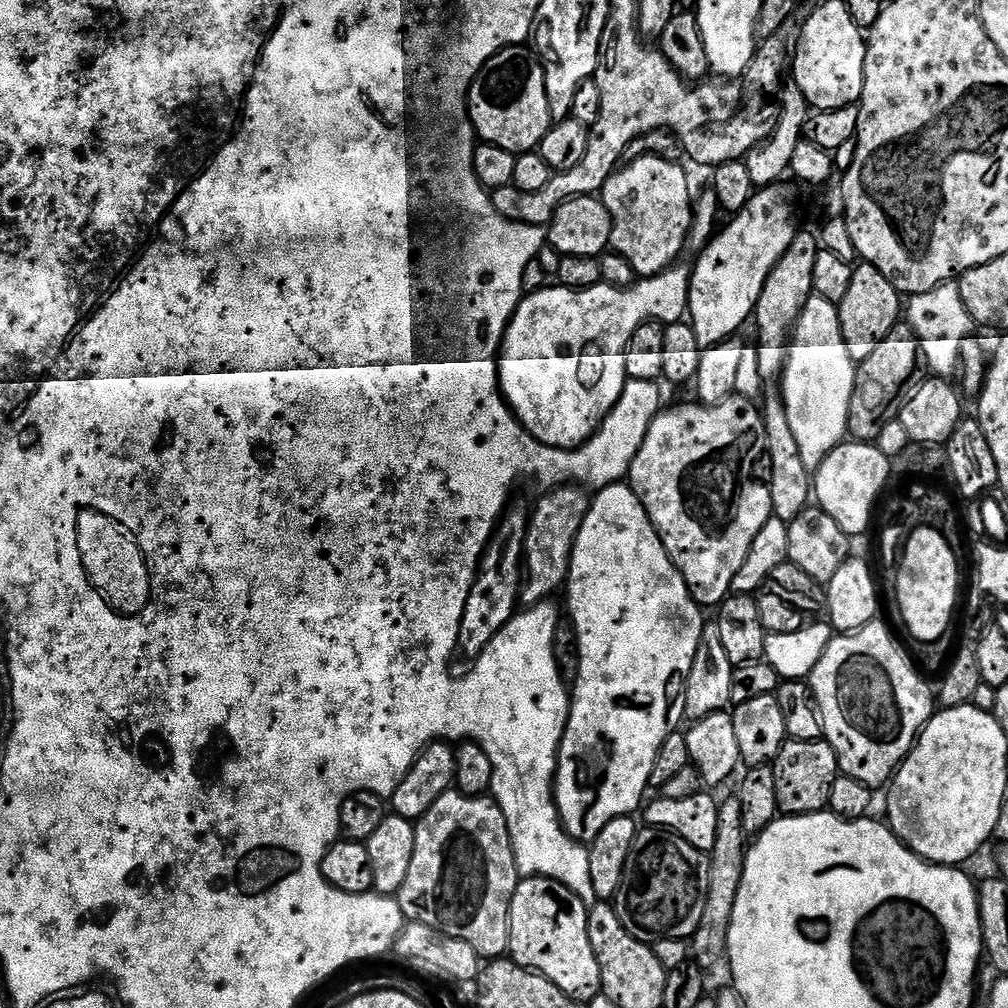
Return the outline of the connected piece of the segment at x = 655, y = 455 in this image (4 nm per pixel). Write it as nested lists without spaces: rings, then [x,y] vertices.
[[[733,394],[723,404],[717,404],[712,407],[701,406],[696,402],[691,403],[686,405],[685,408],[672,408],[669,412],[664,412],[664,410],[657,411],[656,417],[652,419],[650,430],[643,443],[640,444],[640,450],[630,466],[626,480],[634,490],[636,497],[642,502],[650,522],[656,528],[657,534],[662,538],[662,542],[666,546],[668,556],[682,574],[682,578],[688,584],[690,594],[696,599],[697,604],[701,606],[707,606],[707,604],[719,606],[728,599],[732,592],[734,574],[738,574],[742,562],[746,562],[746,554],[750,554],[750,546],[754,546],[754,538],[758,538],[758,532],[766,526],[768,520],[773,519],[772,499],[770,498],[768,484],[764,482],[759,484],[756,481],[756,463],[759,460],[761,463],[765,459],[768,439],[766,438],[764,417],[761,409],[757,405],[755,408],[752,405],[753,401],[747,396]]]

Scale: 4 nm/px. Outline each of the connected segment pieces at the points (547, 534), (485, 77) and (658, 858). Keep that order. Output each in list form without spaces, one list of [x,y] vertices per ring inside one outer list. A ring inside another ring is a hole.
[[[572,486],[561,492],[554,492],[544,497],[530,516],[528,532],[524,535],[524,562],[522,565],[526,575],[520,585],[520,604],[533,606],[543,604],[556,591],[565,587],[568,579],[568,567],[572,561],[572,547],[576,545],[578,530],[582,530],[582,522],[588,513],[590,496],[587,491]]]
[[[528,46],[504,48],[476,75],[468,91],[468,118],[483,143],[514,153],[535,152],[554,121],[546,98],[546,78],[540,57]]]
[[[648,826],[637,831],[636,841],[628,855],[622,886],[616,892],[614,901],[616,917],[622,922],[622,926],[626,926],[630,935],[645,942],[666,938],[688,940],[698,930],[698,922],[702,922],[702,910],[706,910],[707,893],[708,856],[694,846],[690,846],[690,842],[670,832],[661,832]]]

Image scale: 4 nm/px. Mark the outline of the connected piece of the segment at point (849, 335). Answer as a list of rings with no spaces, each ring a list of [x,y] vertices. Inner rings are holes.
[[[863,262],[855,265],[850,278],[850,291],[846,298],[838,306],[840,310],[840,329],[842,338],[846,342],[846,350],[850,354],[852,363],[859,366],[878,350],[884,339],[897,327],[899,318],[902,316],[902,296],[896,291],[886,278],[873,264]],[[901,300],[901,304],[900,304]]]

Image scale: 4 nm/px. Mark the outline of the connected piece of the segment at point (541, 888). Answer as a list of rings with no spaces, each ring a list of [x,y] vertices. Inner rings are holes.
[[[531,876],[521,879],[516,885],[508,915],[507,955],[510,959],[518,966],[545,976],[547,980],[554,982],[554,986],[558,986],[558,990],[562,990],[562,994],[566,994],[572,1000],[580,1001],[584,1006],[591,1005],[592,1001],[601,995],[598,958],[594,958],[588,933],[588,909],[589,905],[584,904],[582,898],[578,898],[578,894],[574,894],[558,881]]]

